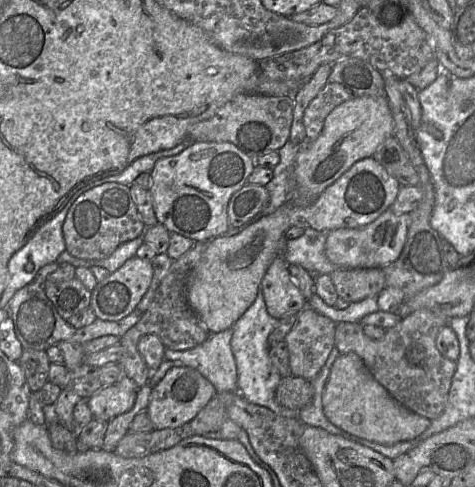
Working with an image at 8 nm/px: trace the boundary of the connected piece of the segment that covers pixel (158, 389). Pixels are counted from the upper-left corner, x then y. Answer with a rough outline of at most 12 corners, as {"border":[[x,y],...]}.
{"border":[[190,366],[152,387],[145,411],[154,429],[192,420],[216,395]]}

